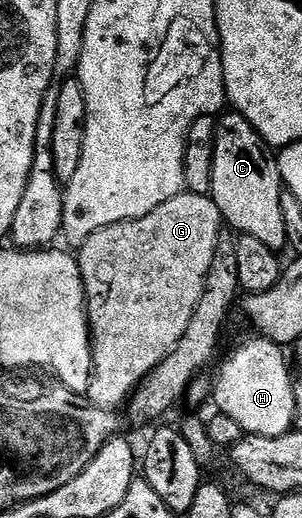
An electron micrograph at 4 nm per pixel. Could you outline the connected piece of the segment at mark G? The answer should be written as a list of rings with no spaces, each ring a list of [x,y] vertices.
[[[182,192],[174,195],[174,199],[166,199],[162,207],[154,207],[150,215],[142,215],[138,219],[130,219],[122,223],[114,223],[110,227],[102,227],[86,239],[84,245],[79,246],[78,260],[80,263],[80,274],[84,280],[84,304],[88,306],[88,331],[92,334],[92,378],[88,384],[87,398],[96,405],[101,405],[103,409],[113,411],[119,410],[119,405],[123,401],[127,402],[132,394],[136,392],[137,387],[143,383],[144,378],[154,371],[170,355],[170,351],[176,349],[178,339],[186,335],[186,327],[194,315],[194,307],[198,307],[198,299],[202,299],[204,290],[204,280],[210,271],[210,263],[214,263],[214,251],[222,239],[222,226],[224,225],[224,216],[220,213],[218,203],[214,203],[211,195],[206,193]]]

